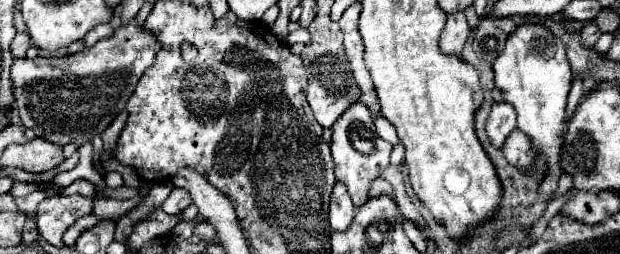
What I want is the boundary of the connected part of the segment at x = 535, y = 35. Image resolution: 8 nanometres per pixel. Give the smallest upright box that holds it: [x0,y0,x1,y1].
[493,25,571,199]

